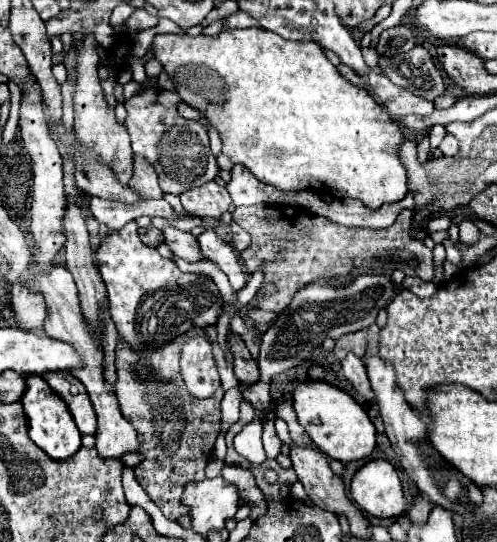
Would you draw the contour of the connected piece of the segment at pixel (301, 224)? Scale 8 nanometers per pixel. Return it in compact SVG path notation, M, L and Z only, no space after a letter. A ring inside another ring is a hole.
M267 203L237 207L233 219L251 235L251 245L245 251L241 251L245 273L253 275L257 269L263 269L265 273L263 283L271 281L275 285L275 293L271 297L263 297L263 301L251 303L257 305L259 309L279 313L305 285L323 281L333 283L339 277L357 275L359 271L387 277L395 269L401 269L405 275L431 281L435 273L433 251L427 249L421 241L411 239L409 235L411 217L413 217L411 211L401 211L397 221L387 229L361 229L333 223L327 217L319 217L309 211L299 211L299 207ZM371 237L373 243L365 243Z

